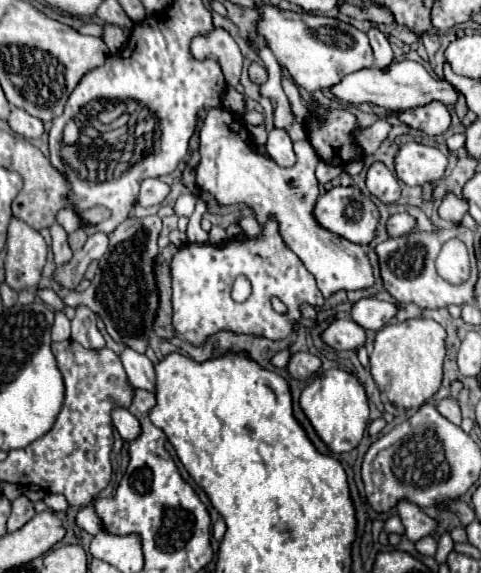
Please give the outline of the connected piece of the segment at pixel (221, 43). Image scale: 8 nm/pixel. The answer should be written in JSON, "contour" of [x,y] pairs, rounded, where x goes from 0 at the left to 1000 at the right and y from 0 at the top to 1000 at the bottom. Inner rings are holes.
{"contour":[[[447,49],[430,63],[410,63],[397,73],[397,91],[410,105],[422,101],[447,101],[468,129],[468,140],[476,150],[497,147],[505,119],[505,96],[493,73],[459,49]]]}

